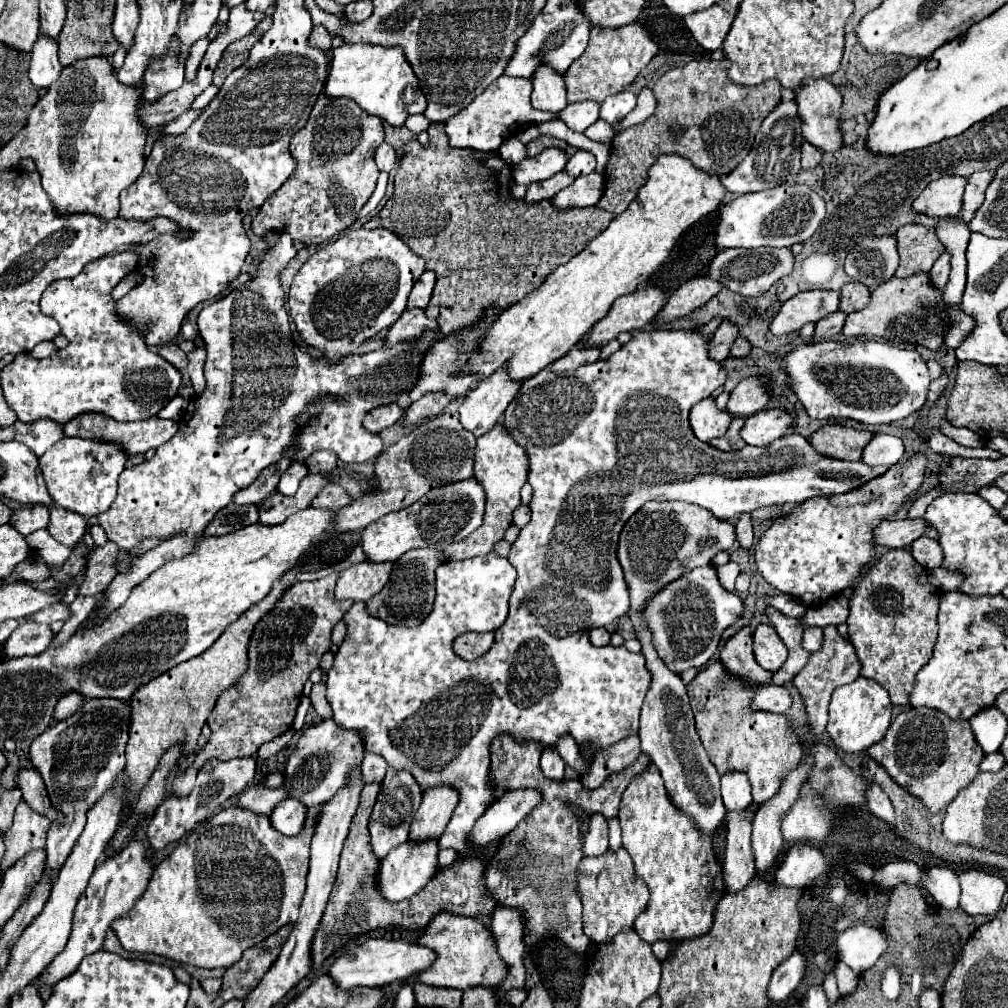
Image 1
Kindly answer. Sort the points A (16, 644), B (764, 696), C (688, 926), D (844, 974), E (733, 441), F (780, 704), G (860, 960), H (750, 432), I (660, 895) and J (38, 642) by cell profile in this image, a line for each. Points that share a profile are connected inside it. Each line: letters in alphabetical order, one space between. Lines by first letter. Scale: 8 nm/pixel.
A J
B F
C I
D
E
G
H

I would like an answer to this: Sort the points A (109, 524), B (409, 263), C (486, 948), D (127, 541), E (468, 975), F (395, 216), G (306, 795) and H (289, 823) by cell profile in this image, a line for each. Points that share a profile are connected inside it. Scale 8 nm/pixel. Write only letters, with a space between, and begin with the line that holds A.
A D
B
C E
F
G
H

